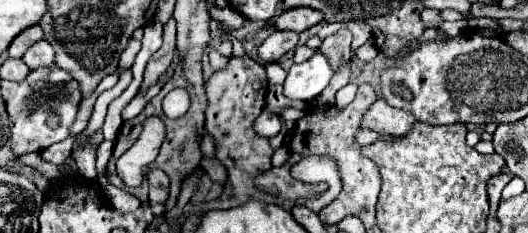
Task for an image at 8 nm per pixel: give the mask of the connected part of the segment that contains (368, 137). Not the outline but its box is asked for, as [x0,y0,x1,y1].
[356,129,390,146]

